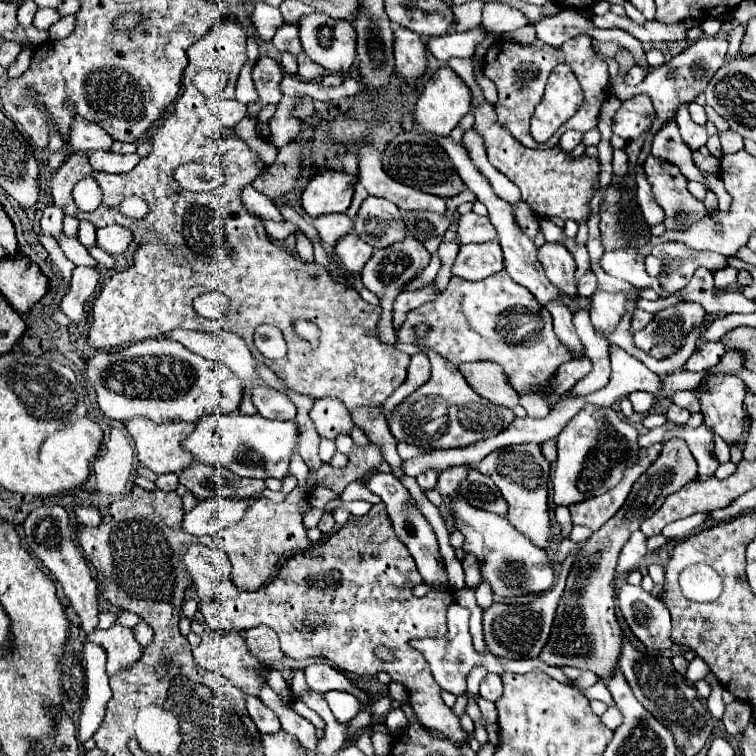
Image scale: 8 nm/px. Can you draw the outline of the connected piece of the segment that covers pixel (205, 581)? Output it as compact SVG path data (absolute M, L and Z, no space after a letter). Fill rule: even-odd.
M372 507L364 517L350 519L342 529L338 529L326 539L320 555L298 553L290 557L280 567L278 575L258 591L236 589L236 585L230 581L232 566L228 556L218 549L204 545L190 545L188 553L184 555L184 563L194 579L194 587L200 597L200 611L210 629L238 633L244 629L252 629L256 625L268 625L278 633L284 655L292 659L324 657L332 661L338 671L348 671L360 677L364 675L372 677L378 671L386 671L394 681L406 685L410 693L410 705L424 727L444 733L454 743L464 743L464 739L468 737L462 731L458 717L452 713L450 707L444 705L440 697L440 689L430 673L424 655L410 647L412 639L446 635L446 609L450 603L454 603L454 591L432 589L424 597L414 597L412 587L422 583L422 575L418 573L408 549L394 535L394 529L386 515L386 507ZM376 645L386 645L392 651L396 663L380 661L374 653Z

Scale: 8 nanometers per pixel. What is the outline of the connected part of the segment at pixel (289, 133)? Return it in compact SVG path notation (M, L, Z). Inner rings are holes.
M282 97L282 101L278 103L278 109L274 113L274 117L270 119L270 139L272 139L272 145L276 147L282 147L286 145L288 141L292 141L298 131L300 131L300 123L298 119L292 115L292 109L294 105L298 103L300 99L292 99L292 97Z

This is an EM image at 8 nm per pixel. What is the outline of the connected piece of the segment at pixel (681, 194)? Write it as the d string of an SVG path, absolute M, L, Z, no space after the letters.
M650 155L646 161L646 175L652 183L658 205L666 213L666 229L680 227L680 223L676 221L678 213L687 215L687 224L697 222L704 215L708 215L704 203L692 197L692 193L686 189L686 177L676 165L670 165Z

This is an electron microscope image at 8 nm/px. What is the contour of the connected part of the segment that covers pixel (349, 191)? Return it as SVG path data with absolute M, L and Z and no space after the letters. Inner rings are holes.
M320 171L302 193L302 207L310 217L322 213L344 213L354 195L356 177L346 171Z

